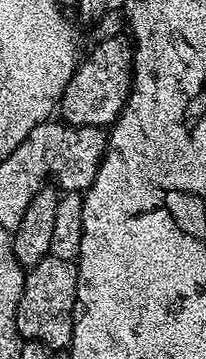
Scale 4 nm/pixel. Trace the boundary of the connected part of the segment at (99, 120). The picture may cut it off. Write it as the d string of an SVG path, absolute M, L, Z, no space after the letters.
M117 37L114 39L97 42L88 56L79 60L77 69L72 79L66 85L58 104L58 115L69 127L103 127L111 128L120 115L120 111L126 105L128 93L132 90L132 53L133 44L127 38Z

